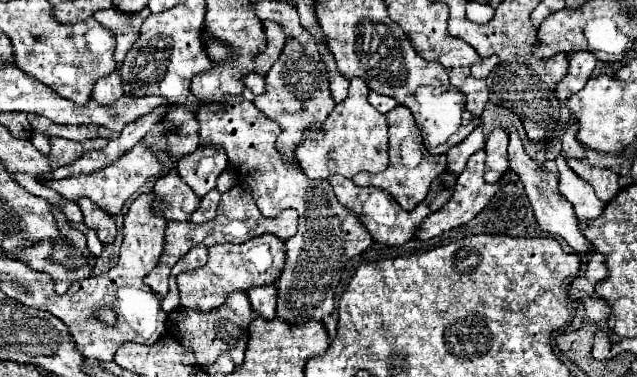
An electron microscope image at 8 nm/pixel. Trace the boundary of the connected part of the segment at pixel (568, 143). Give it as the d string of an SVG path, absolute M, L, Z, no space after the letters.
M579 124L571 126L563 136L563 156L565 158L579 158L581 160L585 156L585 148L579 144L577 132L579 132Z

